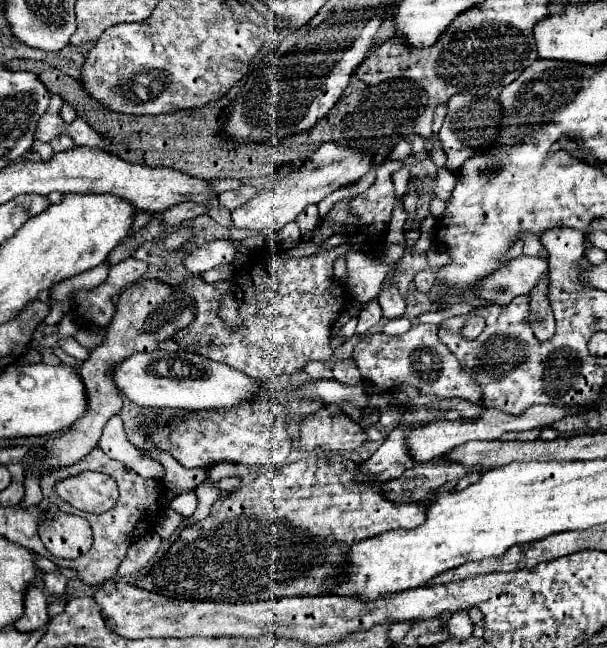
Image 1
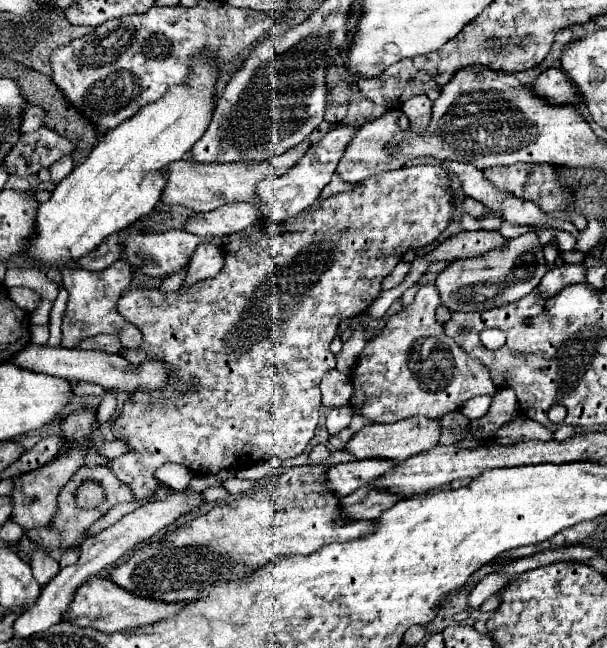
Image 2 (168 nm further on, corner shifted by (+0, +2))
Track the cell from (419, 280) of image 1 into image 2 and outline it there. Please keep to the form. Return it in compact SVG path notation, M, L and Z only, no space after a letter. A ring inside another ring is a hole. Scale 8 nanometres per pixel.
M422 284L414 302L406 310L390 316L386 328L366 342L352 372L354 396L350 404L356 414L370 422L398 422L414 414L442 418L474 396L496 392L488 370L478 360L466 356L452 338L444 336L442 324L434 318L438 304L440 296L436 286Z

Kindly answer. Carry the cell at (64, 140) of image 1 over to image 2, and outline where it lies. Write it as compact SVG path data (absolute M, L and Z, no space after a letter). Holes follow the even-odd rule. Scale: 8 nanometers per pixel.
M62 156L60 160L56 160L56 164L50 166L50 180L54 184L58 184L62 178L66 178L74 168L74 160L72 156Z

